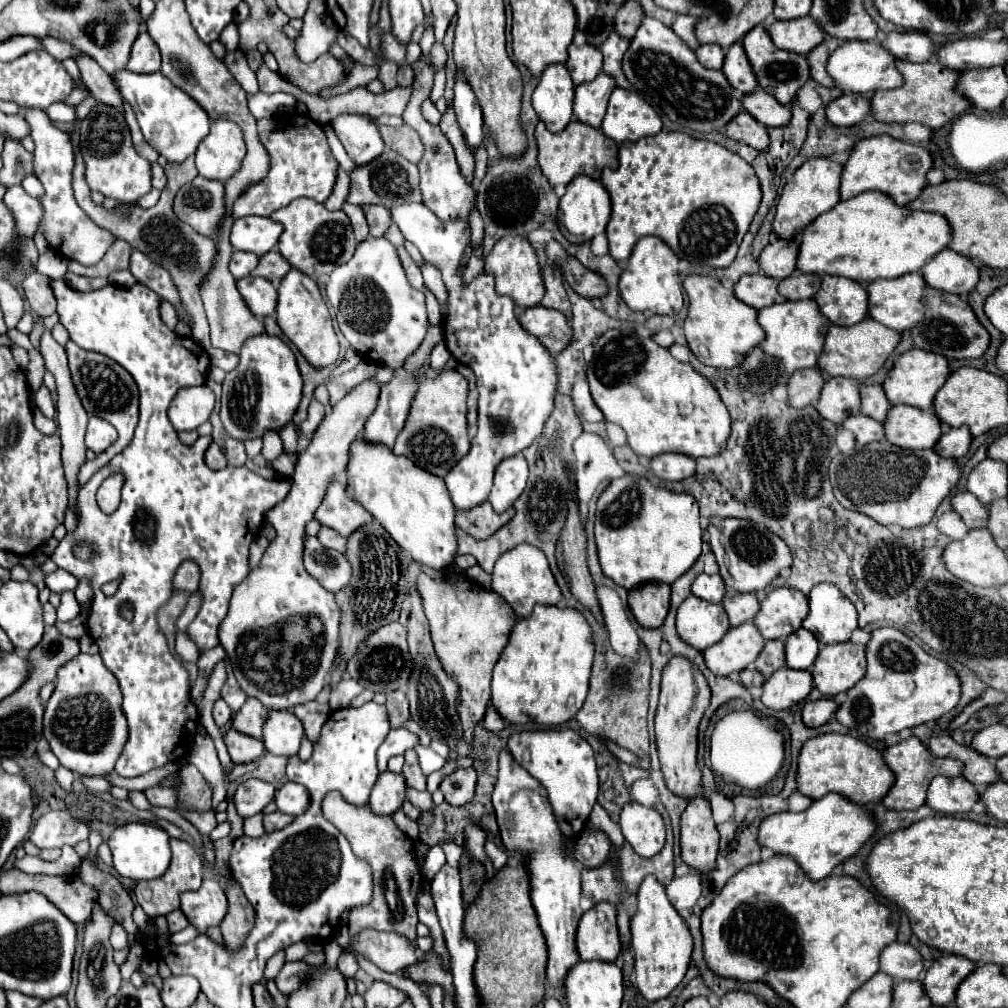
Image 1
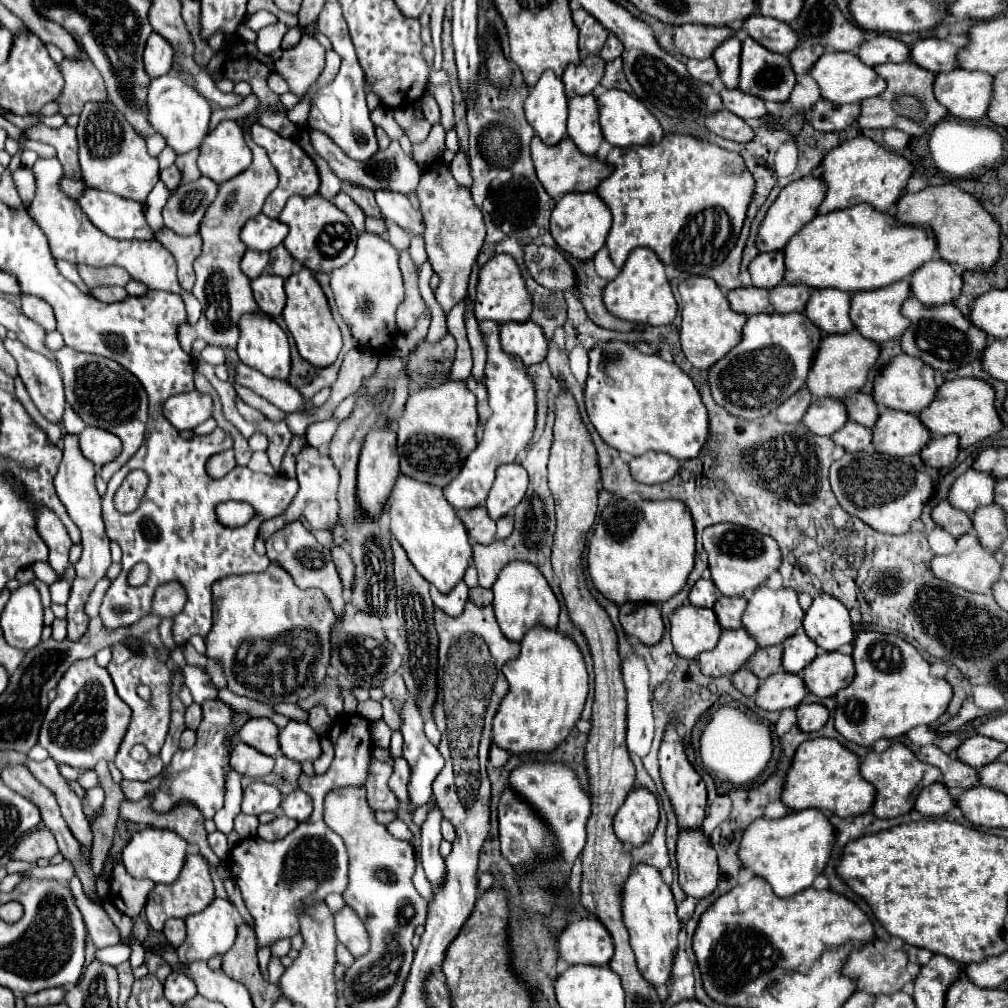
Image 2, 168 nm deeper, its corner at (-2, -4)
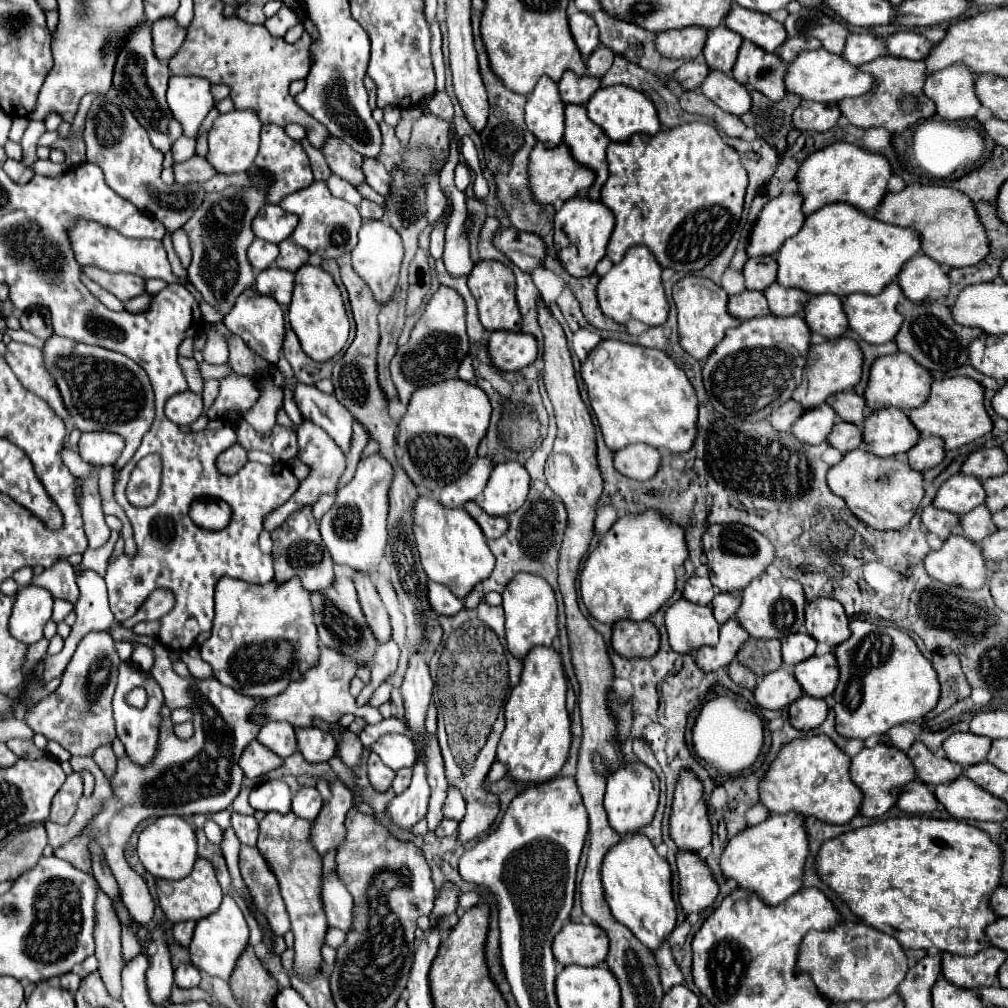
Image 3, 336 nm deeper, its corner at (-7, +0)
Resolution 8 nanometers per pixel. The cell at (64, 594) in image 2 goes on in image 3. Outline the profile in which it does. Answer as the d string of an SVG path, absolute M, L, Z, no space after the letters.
M54 598L54 614L52 614L52 620L54 622L62 622L64 620L64 616L68 614L68 612L72 612L72 602L68 602L68 600L64 600L64 598Z

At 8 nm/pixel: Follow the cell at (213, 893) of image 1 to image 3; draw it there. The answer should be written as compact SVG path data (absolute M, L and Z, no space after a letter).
M226 894L216 912L212 912L210 916L196 922L194 938L192 938L192 944L188 950L190 950L192 964L198 970L202 970L210 976L220 976L220 978L228 980L236 966L236 960L242 954L242 950L246 948L246 944L248 944L248 924L244 920L244 914L238 908L234 896Z

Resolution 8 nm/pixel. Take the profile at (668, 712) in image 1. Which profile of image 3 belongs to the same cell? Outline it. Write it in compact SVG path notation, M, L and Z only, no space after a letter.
M682 770L676 782L670 814L670 836L678 848L696 852L710 844L712 838L704 784L690 770Z

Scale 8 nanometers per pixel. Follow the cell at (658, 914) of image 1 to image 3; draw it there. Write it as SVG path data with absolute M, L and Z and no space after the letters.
M622 836L622 840L604 858L602 884L616 920L630 928L644 946L656 952L676 926L676 902L672 898L672 872L668 862L658 856L646 836Z

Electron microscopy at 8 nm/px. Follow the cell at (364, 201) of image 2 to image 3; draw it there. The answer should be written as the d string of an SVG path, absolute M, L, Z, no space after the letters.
M330 138L326 142L326 146L322 148L322 154L326 156L330 170L336 176L340 176L342 180L350 182L356 188L362 182L366 182L366 178L362 174L362 154L358 154L356 150L346 146L346 142L342 142L340 138Z

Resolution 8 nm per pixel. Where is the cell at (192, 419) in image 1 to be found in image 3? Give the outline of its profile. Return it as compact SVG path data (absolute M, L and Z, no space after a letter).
M190 390L174 394L168 402L166 402L166 416L174 422L174 424L192 424L200 418L200 414L204 412L204 402L200 394L194 394Z

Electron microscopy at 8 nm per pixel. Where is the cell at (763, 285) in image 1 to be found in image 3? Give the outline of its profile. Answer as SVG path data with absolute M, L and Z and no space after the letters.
M746 288L744 292L730 296L728 312L740 320L746 320L748 316L766 316L770 314L770 308L764 292Z

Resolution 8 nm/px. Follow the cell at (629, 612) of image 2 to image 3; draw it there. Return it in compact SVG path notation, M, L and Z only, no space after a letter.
M618 620L614 624L612 646L618 654L632 658L632 656L654 656L660 646L660 632L652 620Z

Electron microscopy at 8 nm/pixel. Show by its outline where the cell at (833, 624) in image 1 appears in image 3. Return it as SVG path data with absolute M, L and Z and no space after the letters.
M816 598L806 608L806 630L812 638L830 648L850 638L848 616L844 606L834 598Z

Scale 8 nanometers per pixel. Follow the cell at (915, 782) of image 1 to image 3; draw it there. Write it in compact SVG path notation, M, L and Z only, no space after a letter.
M878 744L874 748L864 748L862 752L858 752L852 758L850 776L852 776L854 784L858 784L864 790L862 792L864 802L862 802L860 814L876 818L876 816L882 816L884 812L888 812L892 806L896 806L898 796L900 796L900 788L904 788L908 782L916 780L916 770L914 770L914 764L906 752L898 750L896 746Z

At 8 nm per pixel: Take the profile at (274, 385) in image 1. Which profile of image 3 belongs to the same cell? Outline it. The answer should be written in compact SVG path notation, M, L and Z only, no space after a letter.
M254 288L244 290L238 296L238 302L234 304L234 308L230 310L230 314L224 318L224 324L232 330L232 334L240 336L246 346L258 354L262 360L276 364L282 358L282 344L284 344L284 312L278 306L278 302L274 302L274 298L258 294Z

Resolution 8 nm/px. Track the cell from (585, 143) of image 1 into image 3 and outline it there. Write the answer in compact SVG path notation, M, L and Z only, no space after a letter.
M536 142L532 154L530 154L530 188L534 190L534 196L542 204L554 204L556 198L568 200L572 196L582 196L592 186L596 174L588 170L586 166L580 166L566 144L560 144L556 148L546 148L542 142Z

